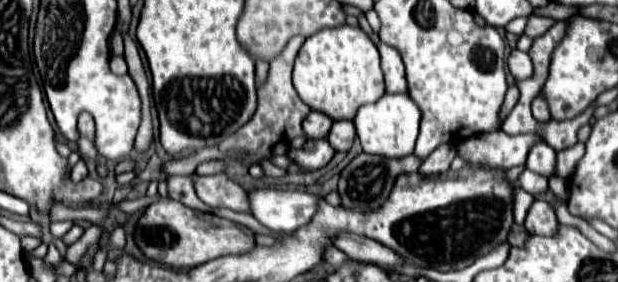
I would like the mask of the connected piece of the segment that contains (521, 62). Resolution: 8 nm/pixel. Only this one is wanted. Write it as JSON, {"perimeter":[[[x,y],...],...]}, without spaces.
{"perimeter":[[[512,50],[508,58],[508,68],[510,68],[510,74],[516,78],[516,82],[522,82],[534,76],[532,58],[528,52],[522,52],[522,50]]]}

